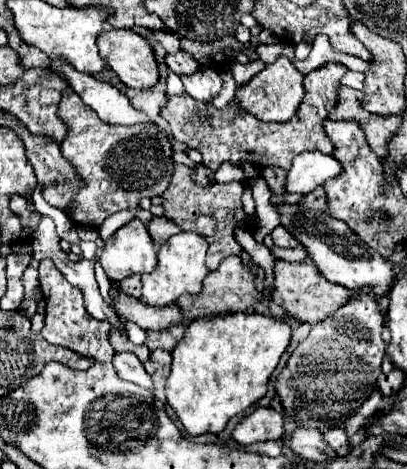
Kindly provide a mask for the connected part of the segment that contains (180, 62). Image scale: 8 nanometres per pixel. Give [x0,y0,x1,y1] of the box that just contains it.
[166,50,196,74]

